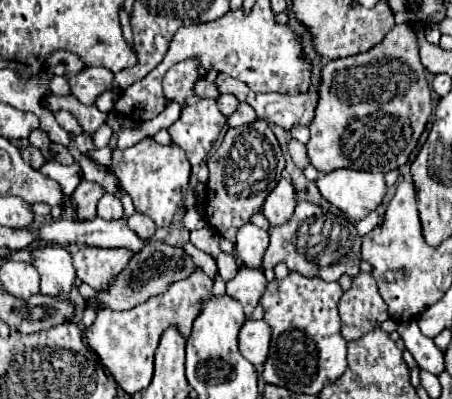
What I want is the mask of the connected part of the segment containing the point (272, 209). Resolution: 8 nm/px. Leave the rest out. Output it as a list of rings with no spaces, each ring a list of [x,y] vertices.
[[[282,178],[278,186],[272,190],[272,194],[266,198],[262,206],[262,214],[270,220],[272,226],[278,226],[290,220],[290,216],[294,214],[294,206],[296,206],[294,184],[292,180]]]

